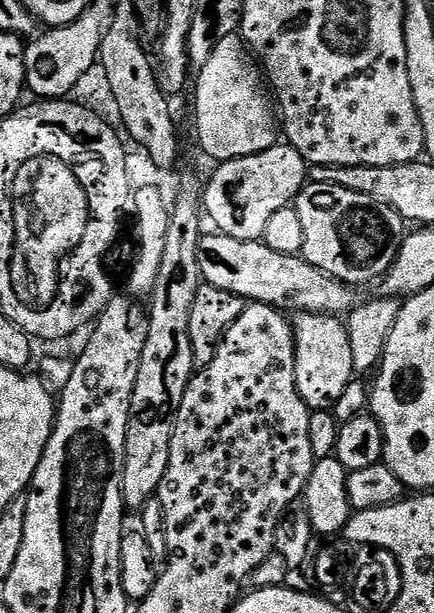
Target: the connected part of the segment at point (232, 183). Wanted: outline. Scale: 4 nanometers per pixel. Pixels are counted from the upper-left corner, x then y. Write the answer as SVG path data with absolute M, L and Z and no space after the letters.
M276 144L265 152L221 162L214 168L215 175L208 182L206 179L201 194L202 209L215 221L216 231L246 242L262 239L265 224L281 208L294 203L309 178L309 163L290 144Z

